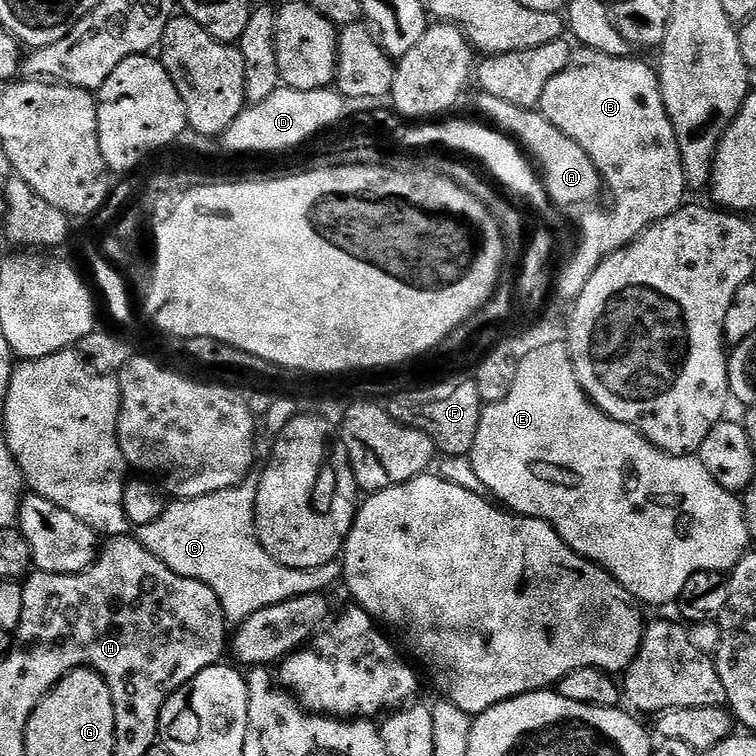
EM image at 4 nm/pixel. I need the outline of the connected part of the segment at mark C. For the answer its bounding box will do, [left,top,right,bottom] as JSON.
[134,478,344,622]

